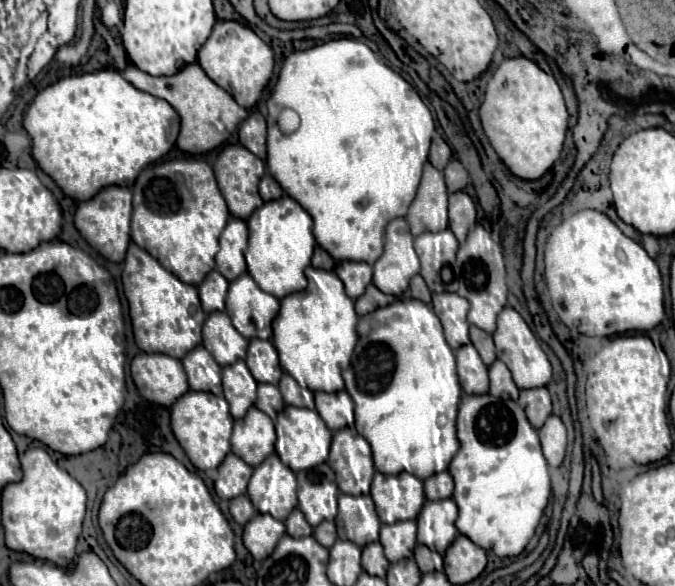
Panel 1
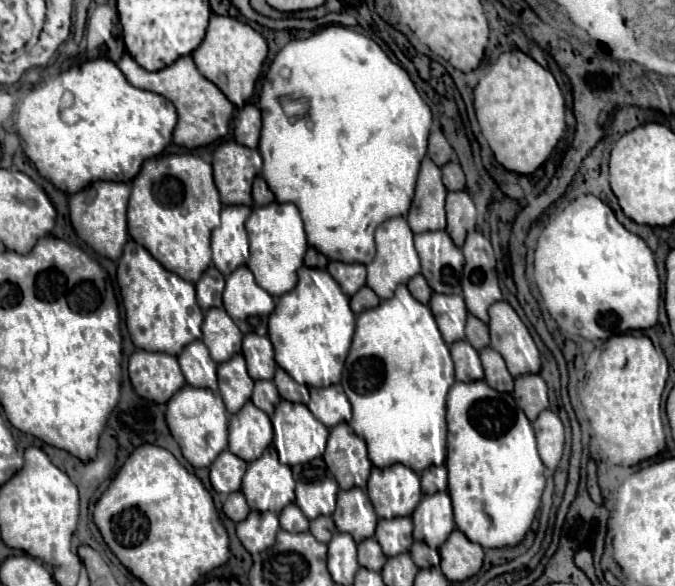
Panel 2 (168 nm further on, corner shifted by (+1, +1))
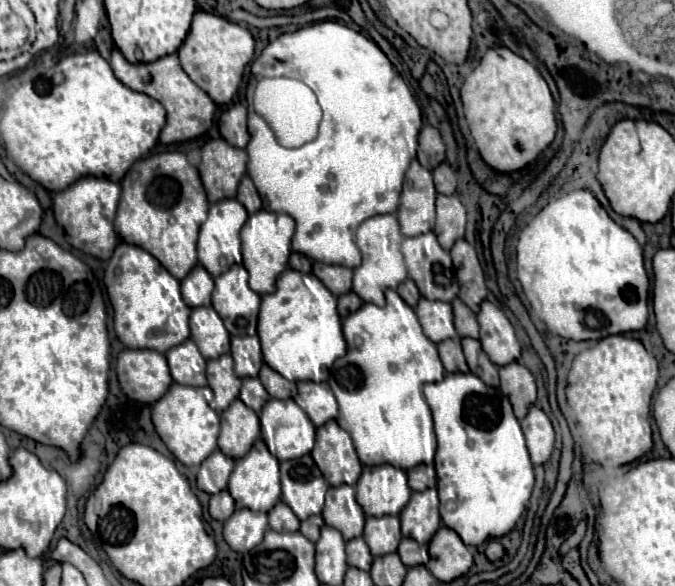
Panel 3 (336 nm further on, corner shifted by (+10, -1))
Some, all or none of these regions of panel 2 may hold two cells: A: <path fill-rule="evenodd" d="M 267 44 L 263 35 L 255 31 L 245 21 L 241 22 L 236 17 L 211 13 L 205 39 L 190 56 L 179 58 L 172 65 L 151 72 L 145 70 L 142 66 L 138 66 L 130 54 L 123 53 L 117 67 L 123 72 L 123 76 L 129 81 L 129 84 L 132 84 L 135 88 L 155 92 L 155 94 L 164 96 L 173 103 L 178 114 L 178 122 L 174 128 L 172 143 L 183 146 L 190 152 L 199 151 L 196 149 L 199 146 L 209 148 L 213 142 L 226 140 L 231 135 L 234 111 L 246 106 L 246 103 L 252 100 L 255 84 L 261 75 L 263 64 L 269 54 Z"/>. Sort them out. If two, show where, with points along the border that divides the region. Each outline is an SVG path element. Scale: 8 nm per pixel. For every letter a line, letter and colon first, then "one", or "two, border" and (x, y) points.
A: two, border (190, 55), (196, 69), (236, 108)

